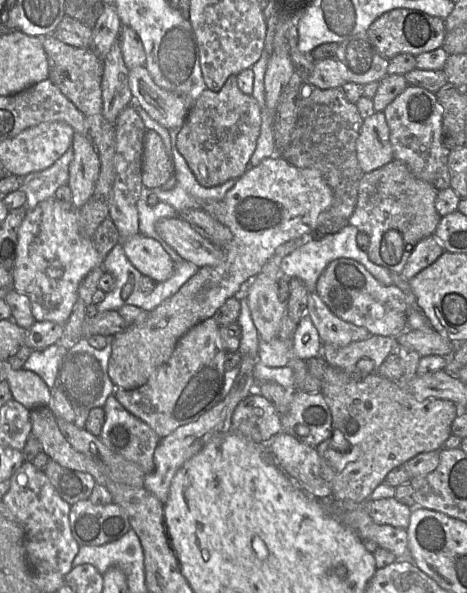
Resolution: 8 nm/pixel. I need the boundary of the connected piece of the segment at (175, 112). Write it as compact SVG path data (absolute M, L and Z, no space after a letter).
M145 66L130 69L128 74L129 88L135 103L141 106L152 119L168 130L180 129L184 125L190 112L189 101L159 87Z

